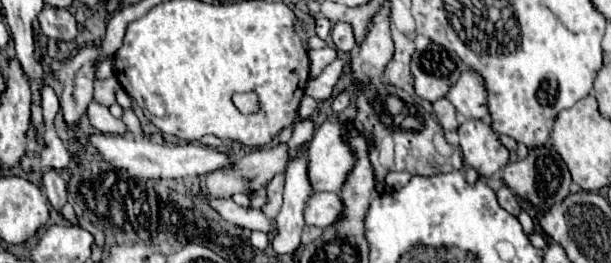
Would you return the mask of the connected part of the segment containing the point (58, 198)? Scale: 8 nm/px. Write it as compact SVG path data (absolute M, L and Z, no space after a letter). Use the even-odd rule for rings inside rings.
M46 170L44 178L42 178L42 184L44 184L44 192L46 192L50 204L56 210L60 210L66 204L66 198L68 198L66 180L56 170Z

